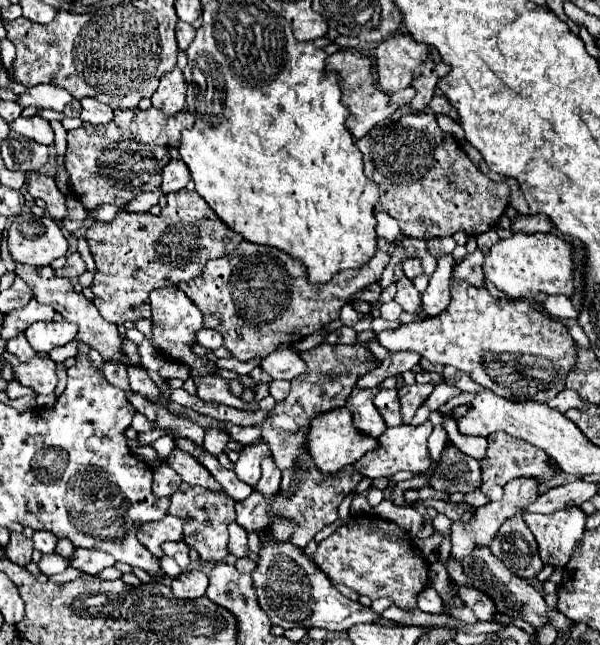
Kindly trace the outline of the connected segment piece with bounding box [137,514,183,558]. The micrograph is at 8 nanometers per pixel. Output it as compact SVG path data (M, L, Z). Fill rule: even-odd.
M165 516L165 520L149 522L141 526L141 532L137 532L137 538L145 548L149 548L155 556L165 556L163 544L165 542L181 542L183 540L183 524L175 516Z

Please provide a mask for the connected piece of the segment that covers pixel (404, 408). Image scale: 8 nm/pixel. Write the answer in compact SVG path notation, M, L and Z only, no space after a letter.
M413 384L413 386L401 388L401 416L405 424L413 420L417 408L425 402L431 390L433 390L433 384Z

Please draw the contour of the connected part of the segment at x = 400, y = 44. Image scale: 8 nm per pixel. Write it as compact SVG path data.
M397 32L383 40L375 52L375 70L379 86L393 94L407 88L421 62L429 58L429 46L415 42L409 34Z

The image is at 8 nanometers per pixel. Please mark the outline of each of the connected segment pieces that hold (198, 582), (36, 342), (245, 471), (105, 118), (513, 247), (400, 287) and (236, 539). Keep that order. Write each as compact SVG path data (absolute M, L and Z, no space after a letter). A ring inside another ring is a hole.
M187 570L187 572L183 572L179 578L175 578L175 580L171 582L171 590L173 590L173 594L175 594L177 598L195 600L195 598L205 596L207 584L209 584L207 574L197 572L197 570Z
M37 322L25 330L25 336L35 352L51 352L57 346L73 342L77 336L77 324L69 322Z
M257 440L257 444L243 446L241 456L235 462L235 474L249 486L255 486L261 478L261 462L269 458L269 454L271 454L271 448L265 440Z
M83 98L81 104L83 104L83 110L81 110L83 122L99 126L99 124L107 124L109 120L113 120L113 110L109 106L97 102L95 98Z
M513 234L507 240L499 240L485 254L483 274L485 280L513 298L545 292L545 294L573 294L573 250L569 242L555 234Z
M401 278L397 280L397 294L395 294L395 302L401 304L403 310L407 312L417 312L419 306L421 306L421 296L419 292L415 290L413 282L409 278Z
M235 522L229 524L229 546L227 548L229 548L229 554L233 554L235 558L247 556L247 550L249 550L247 532L241 526L237 526Z

